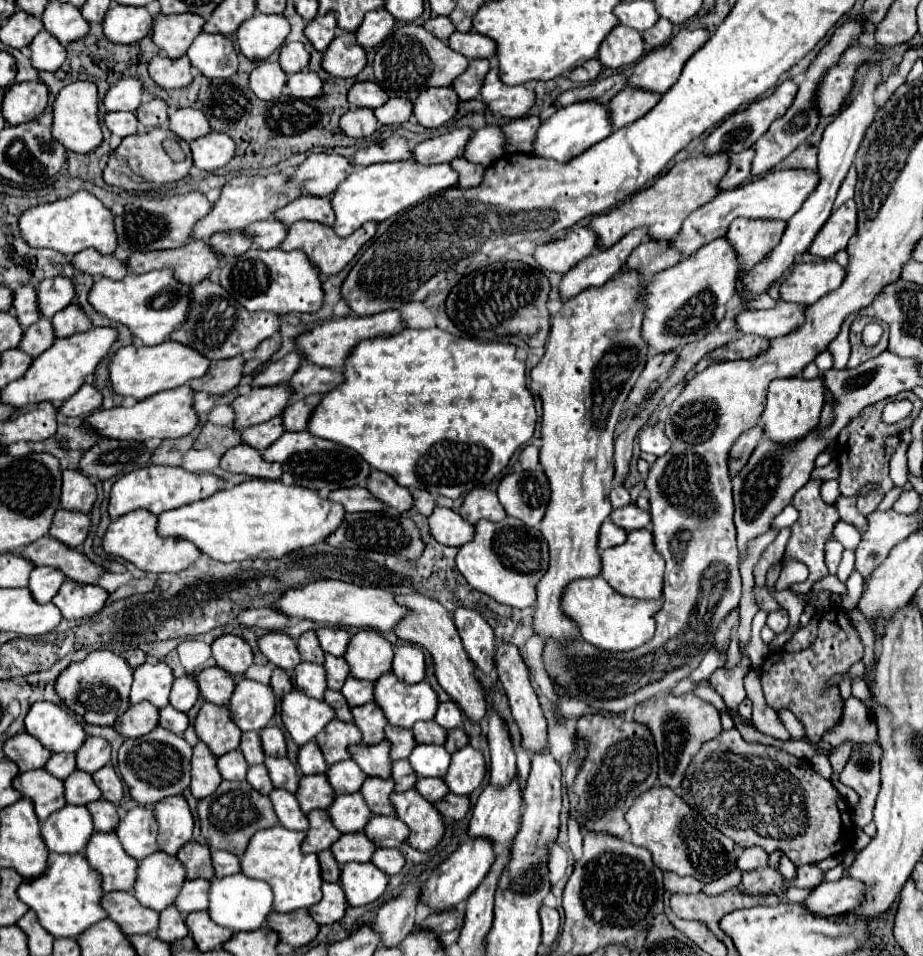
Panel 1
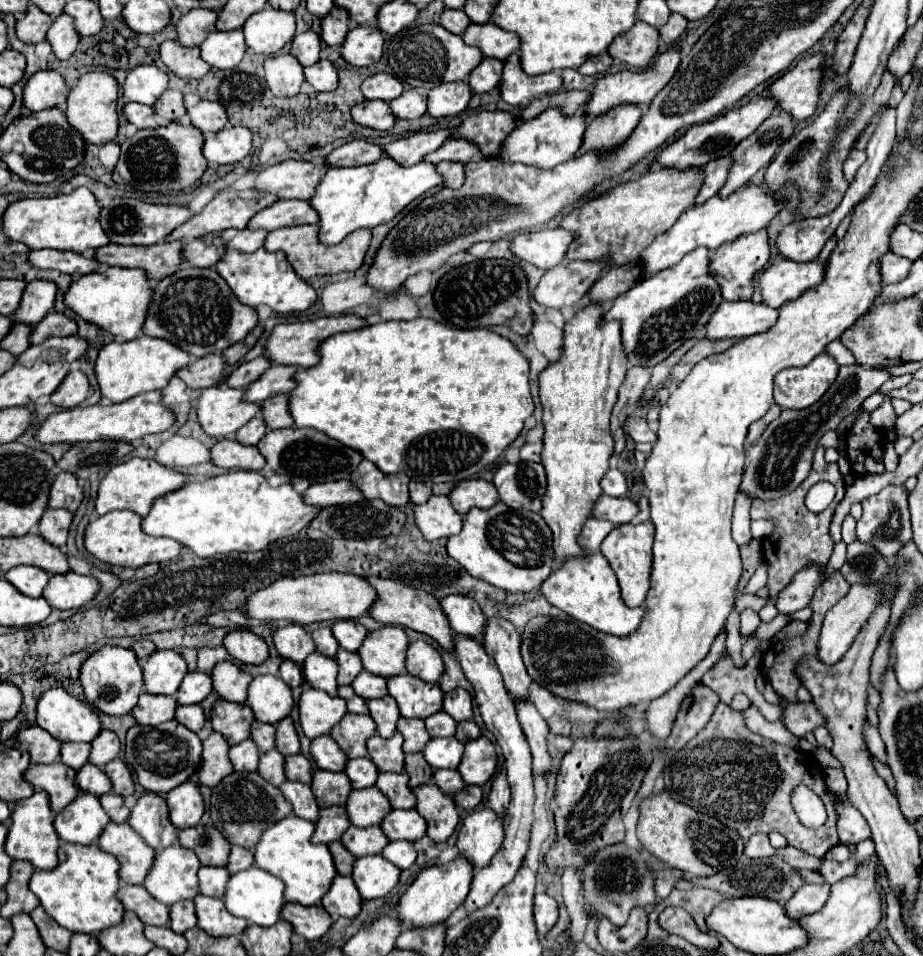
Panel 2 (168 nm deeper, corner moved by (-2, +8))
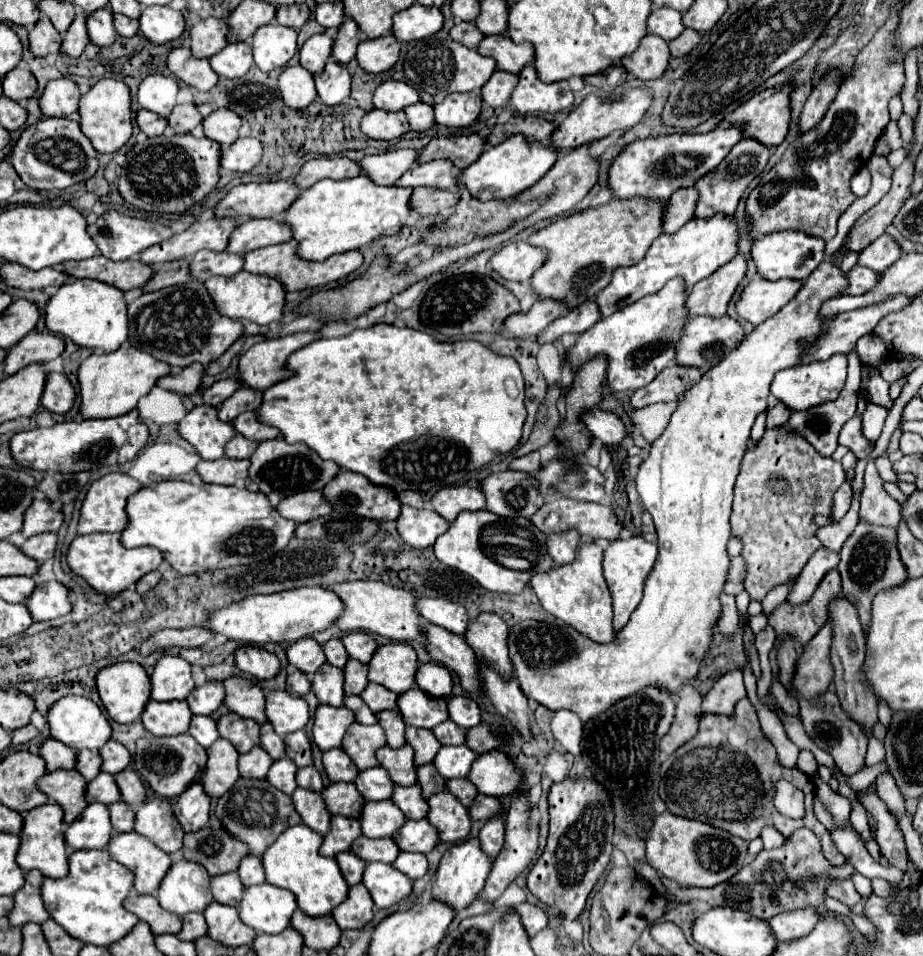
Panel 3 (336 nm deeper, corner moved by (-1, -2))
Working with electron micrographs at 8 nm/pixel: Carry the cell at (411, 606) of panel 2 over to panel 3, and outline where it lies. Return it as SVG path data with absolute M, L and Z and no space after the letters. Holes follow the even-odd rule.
M343 582L333 584L331 590L343 600L345 612L335 622L343 632L351 630L364 630L369 634L377 634L389 640L397 642L411 642L411 640L423 640L423 628L421 628L421 616L415 608L415 596L407 590L393 588L383 582Z

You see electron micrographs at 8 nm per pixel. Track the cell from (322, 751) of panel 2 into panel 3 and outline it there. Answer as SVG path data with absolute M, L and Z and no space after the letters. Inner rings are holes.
M331 748L323 752L323 766L331 782L353 782L359 774L359 770L343 752L343 748Z

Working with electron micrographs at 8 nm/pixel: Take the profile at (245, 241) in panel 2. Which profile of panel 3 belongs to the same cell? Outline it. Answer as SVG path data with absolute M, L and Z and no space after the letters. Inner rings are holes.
M201 250L191 260L191 274L197 280L207 280L211 276L233 276L243 268L245 254L231 252L211 252Z

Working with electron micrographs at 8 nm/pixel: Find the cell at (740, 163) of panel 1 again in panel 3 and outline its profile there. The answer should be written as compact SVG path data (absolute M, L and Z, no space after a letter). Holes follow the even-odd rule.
M689 186L689 188L681 188L679 192L675 192L669 202L667 202L667 212L665 212L665 234L677 232L683 224L687 224L689 220L693 220L695 214L695 204L699 200L699 192Z

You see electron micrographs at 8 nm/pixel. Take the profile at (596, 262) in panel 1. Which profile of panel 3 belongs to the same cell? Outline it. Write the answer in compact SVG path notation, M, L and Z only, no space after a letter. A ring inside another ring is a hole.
M537 298L529 312L519 312L519 314L513 314L505 320L503 334L537 336L539 332L543 332L553 320L557 320L565 312L567 312L567 306L561 300Z

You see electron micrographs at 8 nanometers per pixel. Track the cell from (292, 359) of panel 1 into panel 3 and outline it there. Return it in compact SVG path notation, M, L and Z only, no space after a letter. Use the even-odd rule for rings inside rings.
M225 378L225 380L215 382L211 388L203 390L205 404L209 404L209 406L219 406L219 404L225 402L239 386L241 386L241 382L239 382L237 378Z

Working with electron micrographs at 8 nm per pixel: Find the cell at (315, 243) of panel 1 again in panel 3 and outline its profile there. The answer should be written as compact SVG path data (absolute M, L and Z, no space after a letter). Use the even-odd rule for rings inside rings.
M289 240L285 244L277 244L277 246L265 246L259 248L255 252L249 252L245 256L245 270L253 272L253 274L271 274L277 280L281 280L285 284L287 290L305 290L305 288L317 288L317 286L325 286L329 282L341 280L345 276L349 276L351 272L355 272L357 268L361 268L363 264L363 254L359 250L351 250L351 252L343 252L339 256L329 256L323 262L311 262L305 260L297 254L297 242Z

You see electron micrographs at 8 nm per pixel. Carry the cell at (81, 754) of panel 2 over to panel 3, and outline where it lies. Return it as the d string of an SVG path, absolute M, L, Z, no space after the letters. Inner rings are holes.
M93 750L77 752L75 770L81 772L87 782L93 780L93 778L99 774L99 766L101 766L101 756L99 756L99 752L93 752Z

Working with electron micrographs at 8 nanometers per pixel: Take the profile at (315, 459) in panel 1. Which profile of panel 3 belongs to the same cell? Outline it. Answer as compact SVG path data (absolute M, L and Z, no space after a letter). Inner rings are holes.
M275 438L261 442L259 448L255 450L255 456L251 456L249 478L257 482L265 494L277 490L289 496L303 490L323 490L325 484L339 474L339 470L341 468L335 462L323 460L307 444L289 444L283 438Z

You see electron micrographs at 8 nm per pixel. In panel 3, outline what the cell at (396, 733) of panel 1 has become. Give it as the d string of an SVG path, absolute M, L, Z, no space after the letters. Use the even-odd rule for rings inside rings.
M407 728L405 732L405 740L407 744L411 744L411 748L415 750L415 764L429 764L435 758L435 752L439 752L439 740L435 740L431 730L423 730L423 728Z

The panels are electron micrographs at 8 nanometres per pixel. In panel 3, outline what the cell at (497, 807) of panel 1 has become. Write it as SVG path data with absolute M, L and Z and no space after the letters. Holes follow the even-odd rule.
M469 838L461 844L451 846L441 858L441 864L437 870L437 880L433 886L433 898L447 902L455 910L465 908L469 902L473 902L477 898L479 890L485 886L485 880L491 872L491 864L493 864L493 860L481 850L479 838Z

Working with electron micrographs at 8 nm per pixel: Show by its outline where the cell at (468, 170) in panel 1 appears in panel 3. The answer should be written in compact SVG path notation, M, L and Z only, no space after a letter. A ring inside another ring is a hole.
M419 186L413 190L411 200L413 200L413 208L417 210L419 216L429 216L429 214L439 214L443 208L455 206L459 202L459 196L453 190Z

